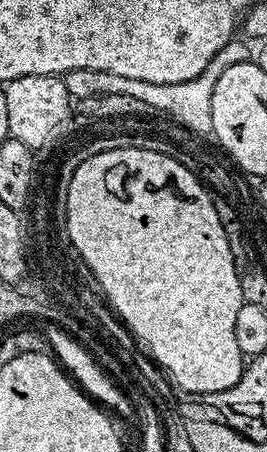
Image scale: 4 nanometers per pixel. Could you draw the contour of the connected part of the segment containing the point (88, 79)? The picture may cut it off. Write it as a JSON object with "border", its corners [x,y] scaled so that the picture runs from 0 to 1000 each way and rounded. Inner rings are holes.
{"border":[[[914,86],[858,88],[835,108],[805,119],[805,128],[779,139],[775,155],[693,184],[566,184],[524,181],[517,175],[461,173],[438,164],[363,155],[273,155],[240,162],[236,175],[255,208],[270,219],[311,226],[333,215],[468,212],[509,217],[551,235],[569,235],[599,248],[625,250],[652,268],[689,277],[727,299],[787,299],[798,290],[790,270],[790,212],[801,208],[805,186],[835,168],[839,155],[865,146],[929,139],[940,131],[940,111]]]}

